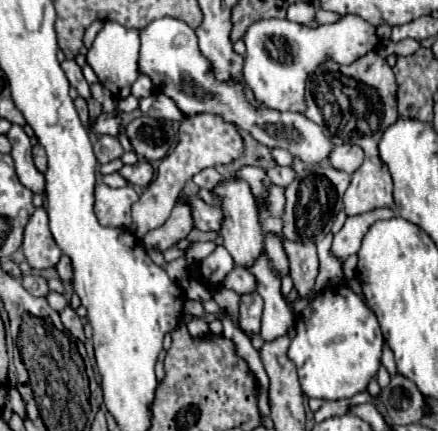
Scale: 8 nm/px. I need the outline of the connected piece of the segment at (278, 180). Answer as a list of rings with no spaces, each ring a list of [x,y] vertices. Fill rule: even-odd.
[[[279,166],[279,170],[277,168],[275,170],[267,170],[267,174],[269,174],[271,182],[281,186],[281,188],[287,188],[293,182],[293,176],[295,176],[293,168],[283,168],[283,166]]]

